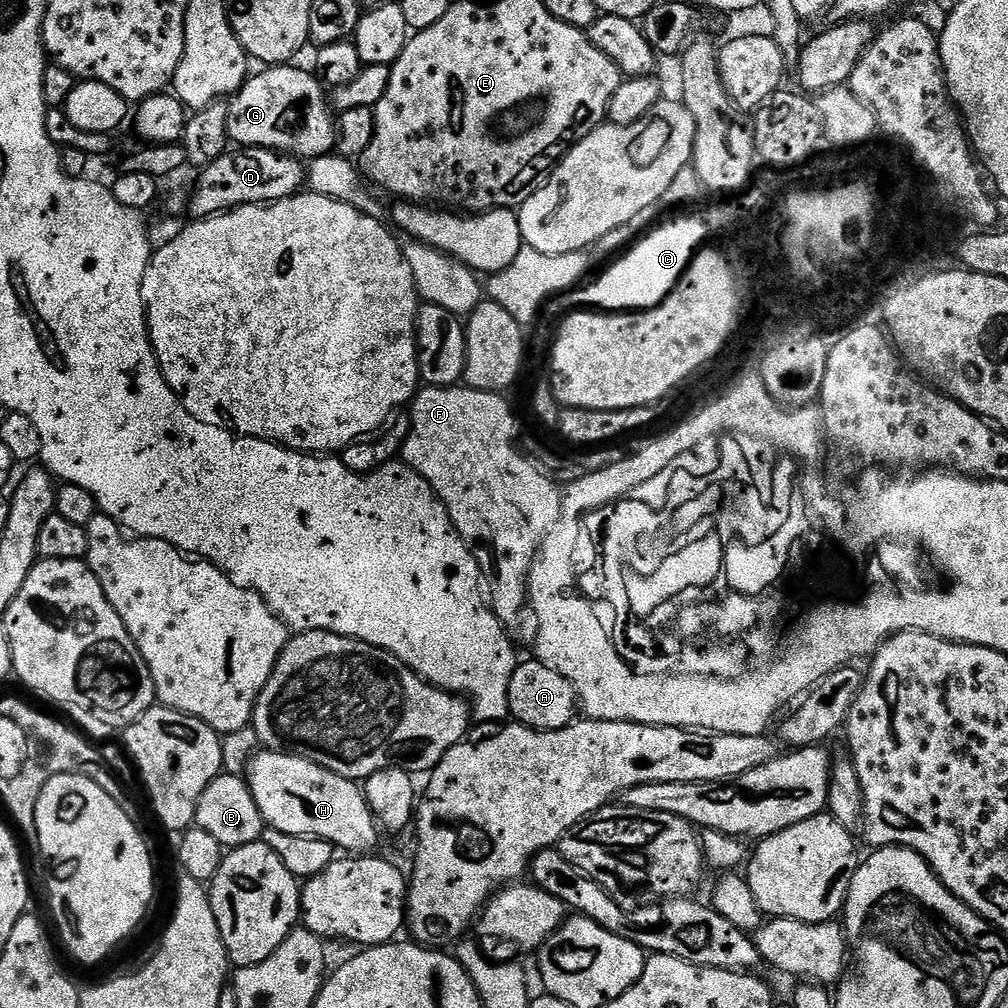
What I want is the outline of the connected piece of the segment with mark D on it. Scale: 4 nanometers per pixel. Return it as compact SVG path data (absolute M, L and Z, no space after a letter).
M271 148L229 150L213 164L207 164L199 175L200 181L192 192L192 200L190 196L186 204L186 212L192 215L193 221L219 216L221 212L231 212L244 204L270 204L274 200L287 200L297 195L306 184L305 165L297 157Z

